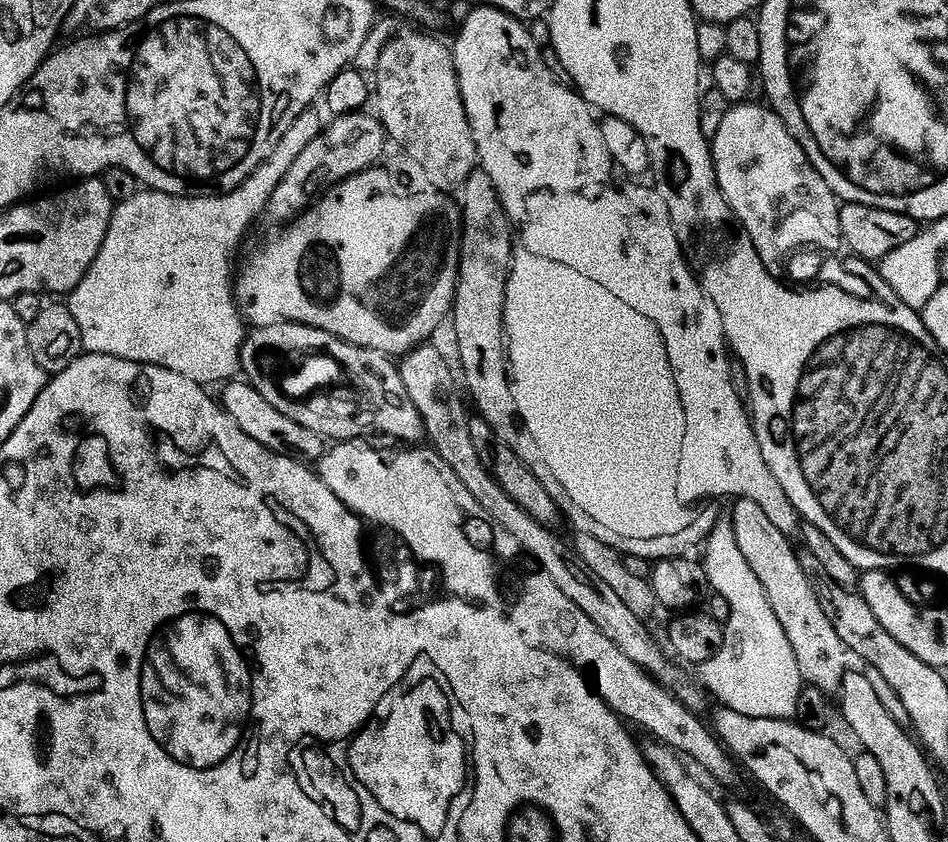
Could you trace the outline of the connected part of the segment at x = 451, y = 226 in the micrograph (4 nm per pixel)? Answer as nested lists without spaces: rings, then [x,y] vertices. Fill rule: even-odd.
[[[380,166],[365,168],[363,172],[355,172],[338,184],[331,185],[315,202],[308,205],[287,225],[281,236],[268,240],[244,265],[239,265],[234,276],[234,295],[236,307],[240,315],[249,325],[273,324],[279,320],[302,322],[306,326],[318,326],[318,330],[326,330],[354,346],[366,346],[370,350],[384,352],[393,358],[399,358],[411,348],[433,339],[432,335],[440,328],[440,323],[449,319],[452,303],[456,300],[456,279],[460,273],[460,228],[458,217],[462,208],[459,203],[451,204],[449,197],[427,190],[421,196],[408,196],[404,201],[396,197],[392,189],[392,180],[380,169]]]

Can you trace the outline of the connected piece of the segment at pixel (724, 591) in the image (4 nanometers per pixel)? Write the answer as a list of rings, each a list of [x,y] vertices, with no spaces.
[[[720,518],[710,530],[702,545],[702,563],[709,589],[716,591],[728,607],[728,620],[723,621],[724,637],[718,654],[698,665],[699,683],[704,683],[723,707],[738,710],[738,714],[776,719],[795,717],[802,687],[798,662],[794,662],[786,630],[782,630],[774,610],[770,610],[762,582],[758,582],[746,558],[742,558],[738,542],[734,542],[731,519]]]

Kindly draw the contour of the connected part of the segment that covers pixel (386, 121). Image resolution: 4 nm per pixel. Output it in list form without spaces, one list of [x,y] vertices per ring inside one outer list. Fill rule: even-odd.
[[[397,31],[382,50],[382,58],[374,73],[375,115],[384,127],[385,133],[392,136],[412,155],[420,172],[429,180],[433,189],[441,193],[451,193],[451,188],[459,189],[464,180],[477,167],[474,134],[470,130],[470,122],[466,118],[466,106],[462,102],[462,94],[458,86],[458,78],[452,61],[452,49],[447,43],[427,36],[427,31]]]

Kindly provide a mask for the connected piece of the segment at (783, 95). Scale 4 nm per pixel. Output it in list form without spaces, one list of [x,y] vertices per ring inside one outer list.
[[[768,28],[768,32],[758,32],[758,38],[761,39],[761,54],[758,61],[758,80],[768,80],[768,90],[764,93],[767,103],[770,105],[773,112],[778,114],[780,120],[787,120],[785,124],[786,130],[790,130],[790,134],[795,138],[800,138],[798,146],[804,144],[804,148],[808,149],[808,155],[812,156],[812,165],[814,170],[820,168],[818,174],[822,174],[822,178],[826,182],[826,186],[830,186],[832,193],[836,195],[841,201],[848,201],[850,203],[864,204],[866,196],[862,194],[862,190],[858,190],[860,184],[856,184],[848,172],[846,172],[846,164],[844,158],[834,158],[830,156],[830,152],[826,150],[826,142],[822,142],[822,146],[816,146],[816,138],[810,136],[810,132],[806,132],[804,128],[804,120],[798,114],[796,102],[792,98],[792,90],[790,90],[790,82],[788,82],[788,72],[786,72],[786,62],[784,62],[784,32],[780,32],[780,28]]]

